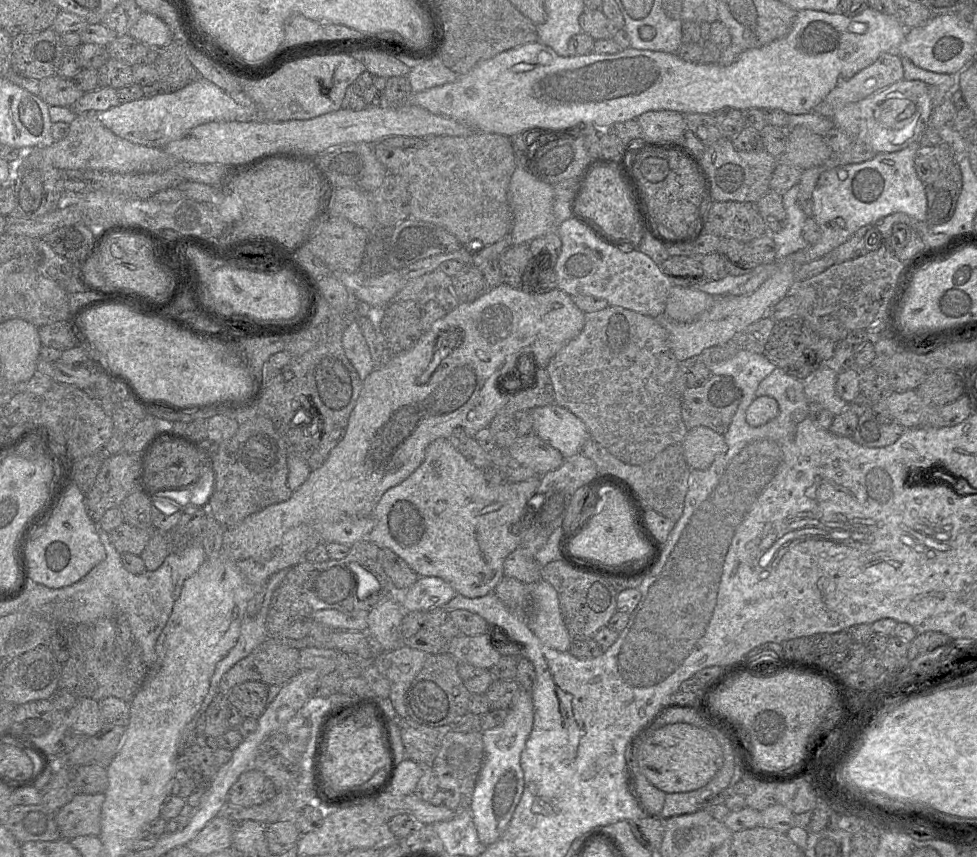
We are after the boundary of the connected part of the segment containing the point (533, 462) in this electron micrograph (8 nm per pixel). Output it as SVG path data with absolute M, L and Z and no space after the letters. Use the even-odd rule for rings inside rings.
M536 434L518 436L507 449L518 463L532 469L538 475L557 469L565 460L559 450Z

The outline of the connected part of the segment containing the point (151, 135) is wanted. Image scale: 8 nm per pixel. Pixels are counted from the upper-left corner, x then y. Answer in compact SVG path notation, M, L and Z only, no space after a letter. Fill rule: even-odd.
M201 77L175 92L119 103L108 110L96 112L96 115L117 136L148 147L163 147L181 139L193 128L212 121L264 121L253 102L239 104L224 90Z

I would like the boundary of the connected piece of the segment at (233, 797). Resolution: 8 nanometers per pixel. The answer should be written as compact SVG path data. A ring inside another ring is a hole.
M258 769L243 773L228 793L228 804L251 807L271 800L278 793L272 780Z

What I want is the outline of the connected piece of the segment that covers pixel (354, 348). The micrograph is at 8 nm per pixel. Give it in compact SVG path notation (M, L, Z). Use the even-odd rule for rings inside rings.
M356 321L350 322L345 328L342 335L342 347L362 381L377 367Z

